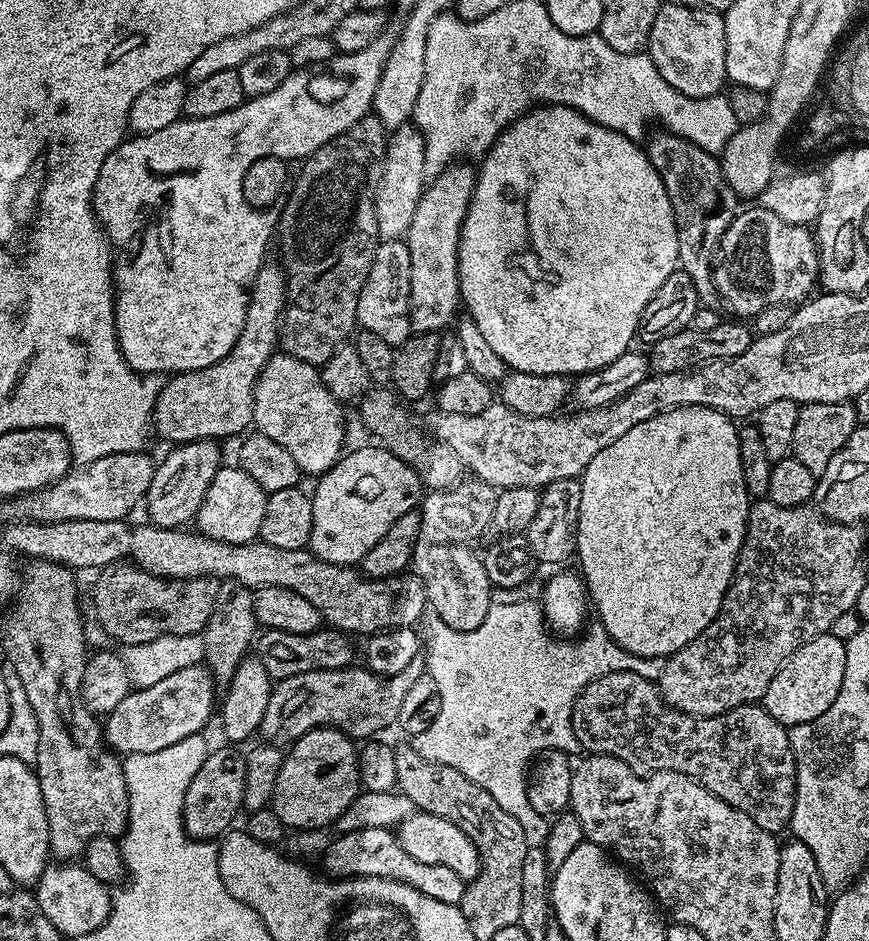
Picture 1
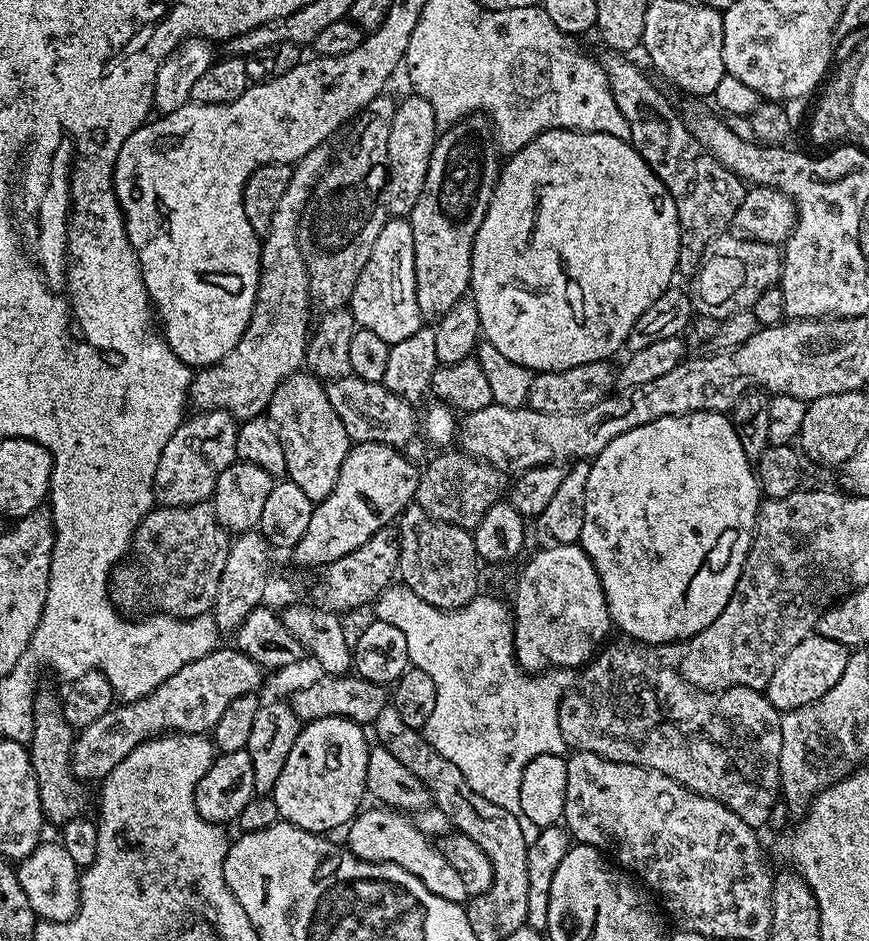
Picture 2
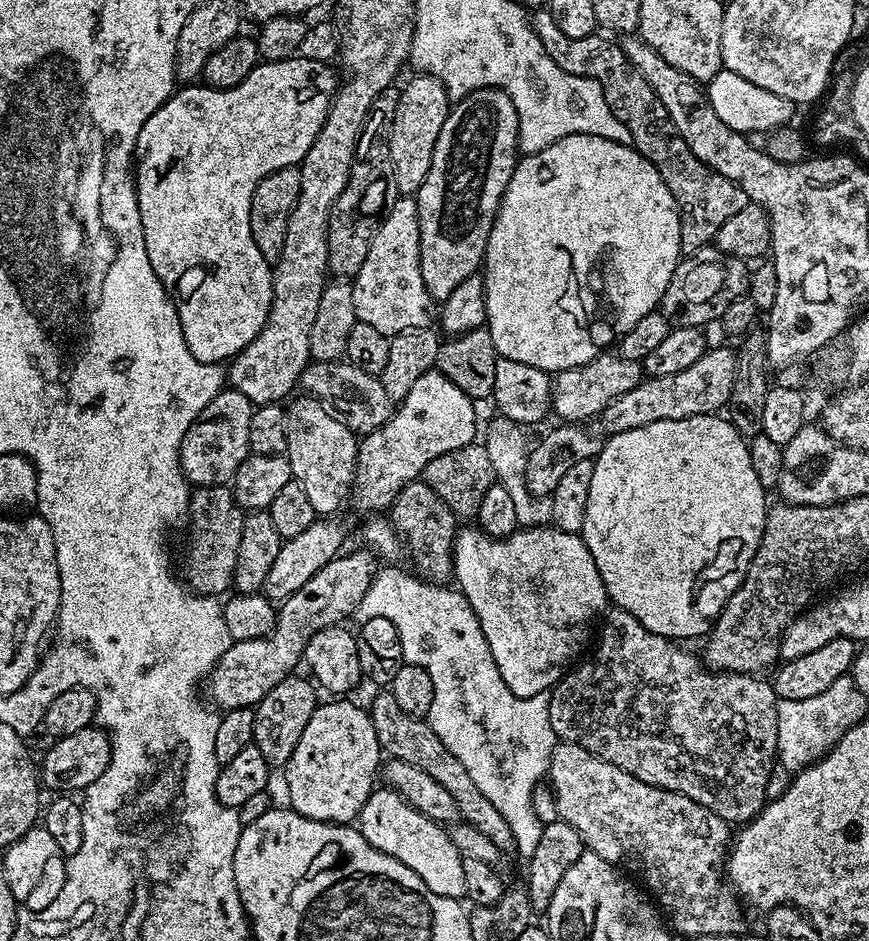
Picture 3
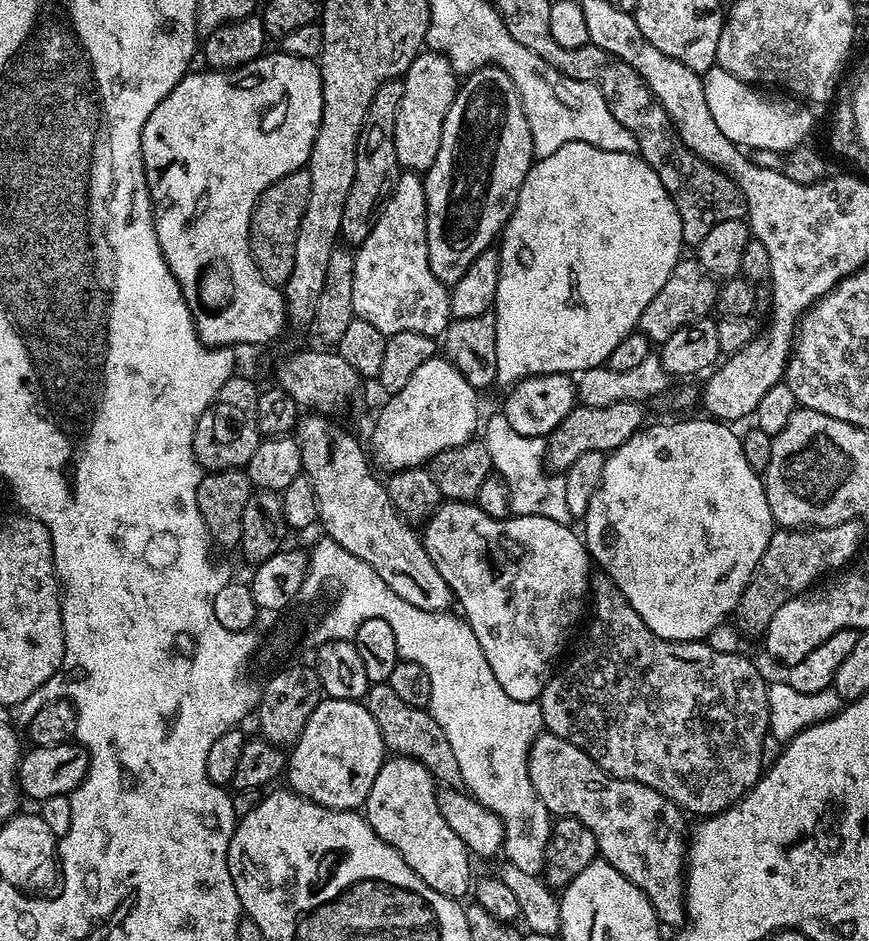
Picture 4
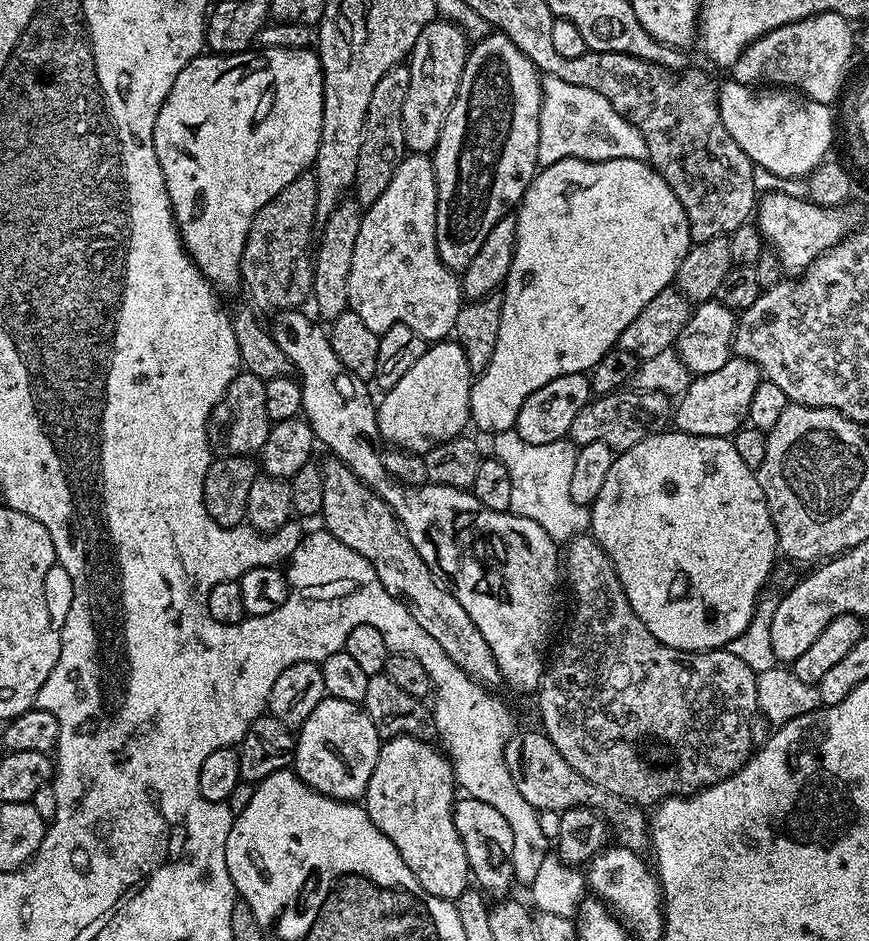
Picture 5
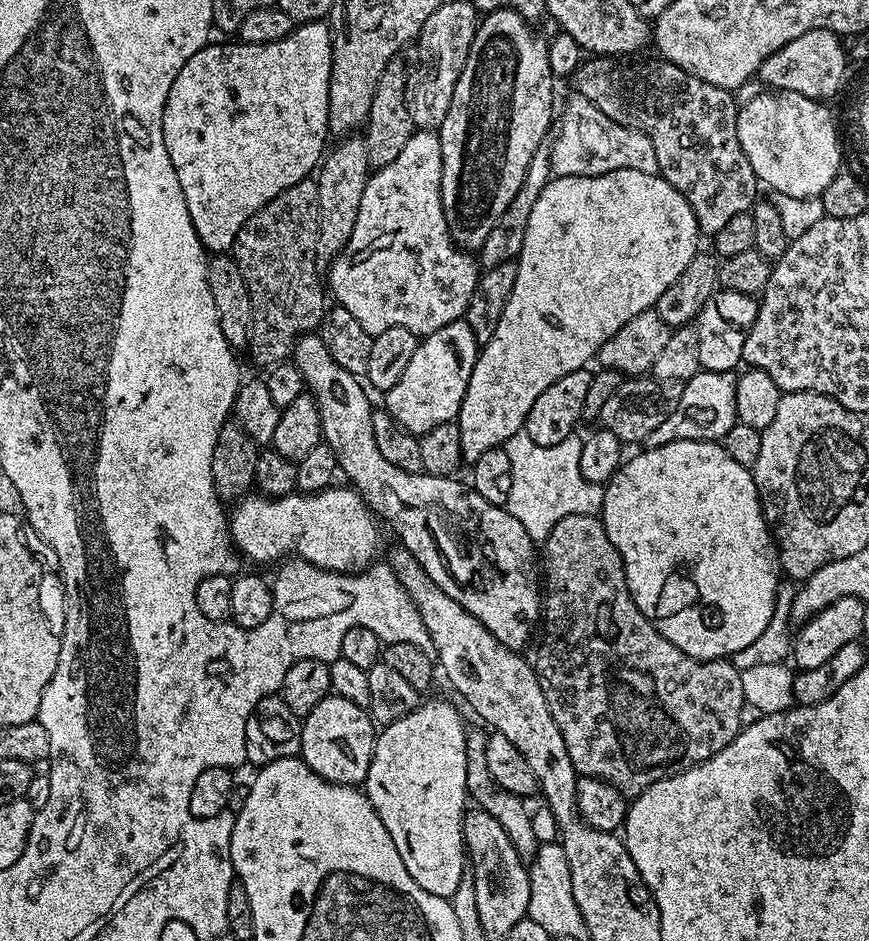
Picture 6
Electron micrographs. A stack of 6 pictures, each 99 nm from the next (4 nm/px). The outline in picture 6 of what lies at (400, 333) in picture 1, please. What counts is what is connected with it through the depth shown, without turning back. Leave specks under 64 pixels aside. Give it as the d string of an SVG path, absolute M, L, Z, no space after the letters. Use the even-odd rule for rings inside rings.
M417 130L413 132L410 142L390 162L390 166L382 166L375 169L369 175L366 186L362 190L362 206L358 210L358 222L354 222L354 234L346 242L344 249L339 252L336 259L332 261L326 272L326 284L339 307L350 310L350 314L371 336L382 334L382 330L390 330L394 326L402 326L410 330L417 338L423 338L434 334L434 330L442 330L442 326L450 326L450 322L461 319L468 311L470 294L474 294L474 286L480 281L481 269L478 267L478 260L471 251L460 248L450 238L446 226L446 214L442 210L442 194L440 183L442 182L442 146L439 135L432 130Z

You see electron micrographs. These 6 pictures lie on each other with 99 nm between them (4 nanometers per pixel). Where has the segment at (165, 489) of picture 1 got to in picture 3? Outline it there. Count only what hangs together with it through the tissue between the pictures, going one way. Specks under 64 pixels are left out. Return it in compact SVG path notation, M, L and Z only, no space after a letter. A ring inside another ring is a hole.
M221 390L202 410L200 419L186 430L180 443L180 469L189 485L205 488L215 484L227 485L236 475L238 466L249 456L250 418L254 406L235 390Z

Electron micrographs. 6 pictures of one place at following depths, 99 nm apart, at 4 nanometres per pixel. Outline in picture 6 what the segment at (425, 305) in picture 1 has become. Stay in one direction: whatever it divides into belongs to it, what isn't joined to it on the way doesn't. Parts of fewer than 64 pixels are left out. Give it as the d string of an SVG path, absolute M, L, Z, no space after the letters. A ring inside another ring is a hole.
M500 8L496 12L489 12L477 23L474 42L470 46L470 54L466 58L466 66L458 78L458 86L454 86L454 98L450 98L450 110L446 110L446 118L438 130L442 146L442 182L440 183L442 210L446 214L446 226L450 238L458 247L465 250L479 250L482 242L486 242L486 234L490 234L490 230L494 230L494 222L498 222L498 218L502 218L502 210L506 210L506 206L510 206L514 194L518 194L518 186L522 186L522 178L526 178L526 170L530 166L530 158L534 158L534 150L538 150L538 146L545 143L554 124L554 112L552 116L554 77L548 65L548 46L545 37L532 36L532 28L533 25L529 21L523 20L514 8Z

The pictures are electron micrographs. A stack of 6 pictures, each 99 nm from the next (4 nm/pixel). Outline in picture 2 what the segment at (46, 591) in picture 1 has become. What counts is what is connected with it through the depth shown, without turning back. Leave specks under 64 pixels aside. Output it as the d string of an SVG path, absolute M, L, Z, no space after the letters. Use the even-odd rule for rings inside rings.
M37 691L34 697L34 730L30 755L34 766L34 778L38 778L38 798L42 802L45 821L49 825L62 826L67 820L81 815L88 804L85 785L72 773L72 741L74 729L66 722L60 709L59 695L54 691Z

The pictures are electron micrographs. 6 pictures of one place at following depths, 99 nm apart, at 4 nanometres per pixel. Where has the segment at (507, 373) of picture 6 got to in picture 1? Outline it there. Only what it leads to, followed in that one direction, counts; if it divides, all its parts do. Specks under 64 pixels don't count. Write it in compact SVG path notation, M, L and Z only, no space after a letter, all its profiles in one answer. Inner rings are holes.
M549 104L547 106L537 106L529 110L524 115L519 116L513 124L509 124L500 133L500 137L492 141L492 147L483 153L480 162L481 164L478 164L478 171L476 173L476 185L472 191L472 201L468 207L466 218L460 227L460 241L458 242L460 298L467 315L472 316L474 322L478 322L478 330L482 333L482 338L486 338L486 342L498 354L498 358L502 358L502 362L507 364L511 371L525 372L526 374L554 374L555 376L575 378L583 376L586 372L597 372L600 368L610 366L610 362L614 362L614 358L618 358L623 352L627 352L633 347L632 339L637 339L640 331L640 319L650 302L650 298L654 298L654 294L658 294L658 286L662 286L662 282L666 282L666 278L670 278L670 274L677 271L678 268L678 230L674 222L670 198L662 186L662 178L658 178L658 174L650 162L647 151L637 141L631 140L629 136L625 136L623 132L615 132L609 128L603 128L602 125L596 124L590 118L583 116L581 112L577 112L575 108L567 108L561 104Z

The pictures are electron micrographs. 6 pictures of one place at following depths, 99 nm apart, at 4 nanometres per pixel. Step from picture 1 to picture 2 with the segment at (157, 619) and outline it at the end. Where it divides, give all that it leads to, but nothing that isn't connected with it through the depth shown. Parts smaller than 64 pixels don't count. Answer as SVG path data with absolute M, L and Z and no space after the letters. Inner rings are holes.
M211 502L185 508L153 507L132 535L130 556L136 561L121 563L110 577L112 603L120 610L152 603L157 613L177 620L195 620L211 613L222 570L226 570L229 543L230 533L217 520Z

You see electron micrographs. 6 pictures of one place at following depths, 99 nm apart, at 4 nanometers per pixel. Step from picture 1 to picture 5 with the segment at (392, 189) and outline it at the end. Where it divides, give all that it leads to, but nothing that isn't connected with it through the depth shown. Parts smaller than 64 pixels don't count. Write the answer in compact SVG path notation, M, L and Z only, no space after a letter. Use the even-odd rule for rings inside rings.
M437 18L427 24L414 42L410 59L410 91L406 94L406 106L402 106L402 130L404 146L412 154L432 154L442 134L442 126L448 117L452 100L462 78L464 63L470 51L470 41L457 24Z

